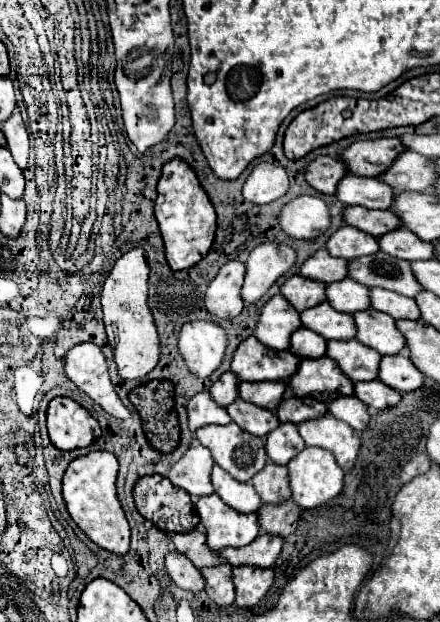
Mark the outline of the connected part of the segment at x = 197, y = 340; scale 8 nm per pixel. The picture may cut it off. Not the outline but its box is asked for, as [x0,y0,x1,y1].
[179,321,227,377]

